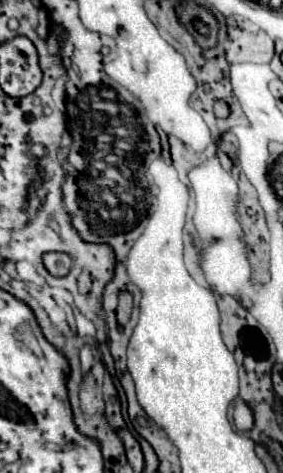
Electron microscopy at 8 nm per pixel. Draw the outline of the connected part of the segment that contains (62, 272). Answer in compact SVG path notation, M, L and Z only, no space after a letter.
M46 252L42 256L42 262L52 276L66 276L70 270L70 256L62 252Z

